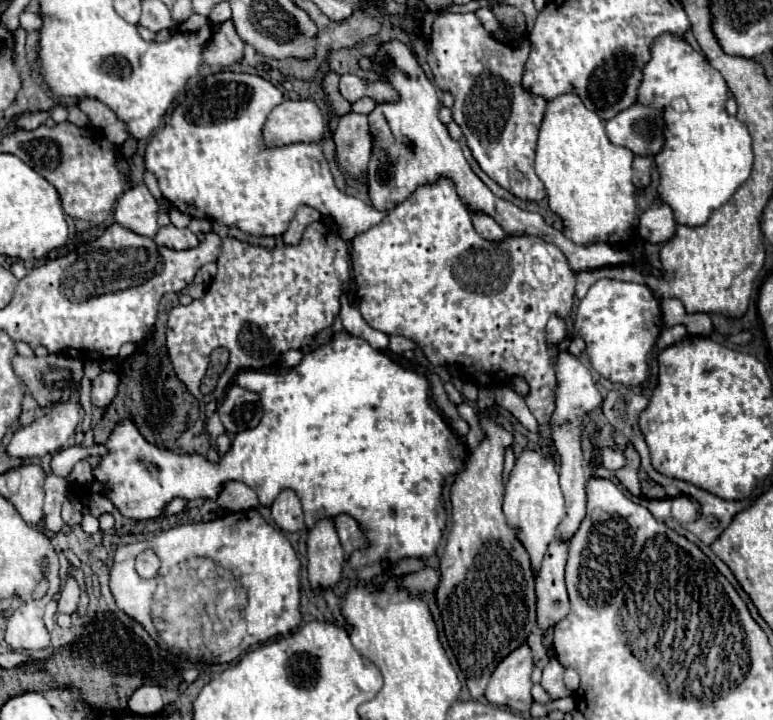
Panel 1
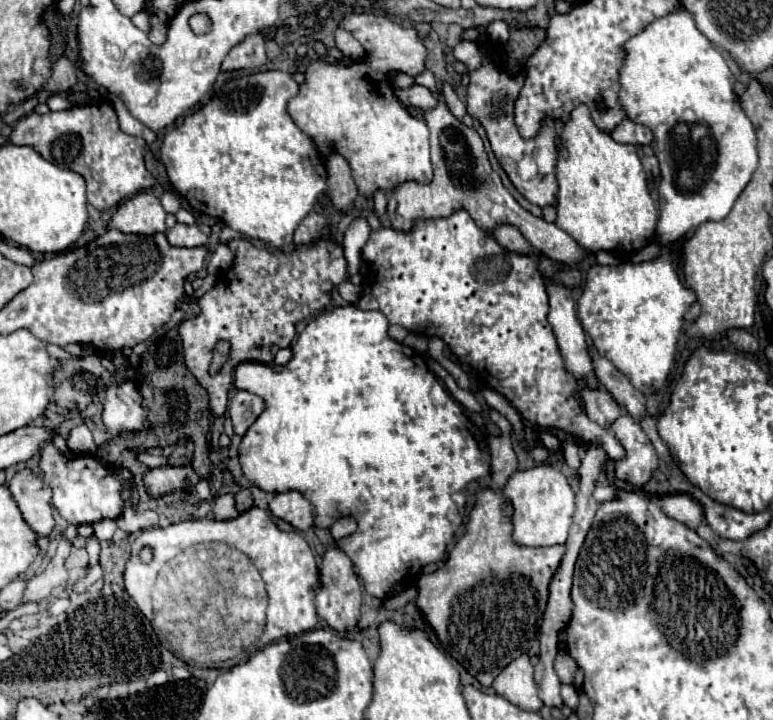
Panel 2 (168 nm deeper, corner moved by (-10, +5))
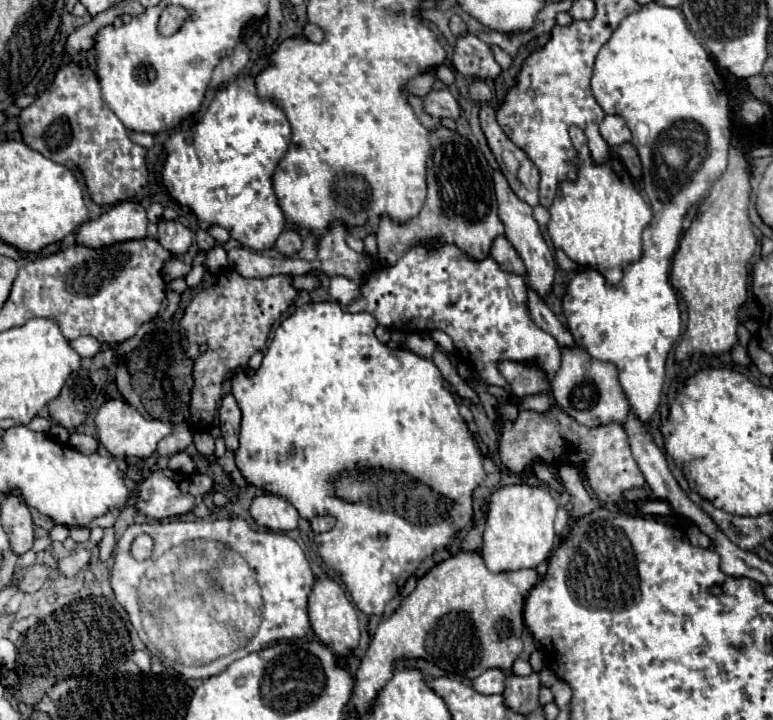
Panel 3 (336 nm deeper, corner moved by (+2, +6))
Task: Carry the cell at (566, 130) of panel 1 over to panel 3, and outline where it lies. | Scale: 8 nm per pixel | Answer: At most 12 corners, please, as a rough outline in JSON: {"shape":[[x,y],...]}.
{"shape":[[570,137],[578,181],[550,205],[554,247],[620,283],[652,209],[622,163]]}

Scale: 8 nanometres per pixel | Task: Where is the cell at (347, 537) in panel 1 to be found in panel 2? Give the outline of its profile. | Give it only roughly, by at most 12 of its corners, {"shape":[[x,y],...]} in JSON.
{"shape":[[346,516],[332,524],[334,540],[356,532],[356,520]]}

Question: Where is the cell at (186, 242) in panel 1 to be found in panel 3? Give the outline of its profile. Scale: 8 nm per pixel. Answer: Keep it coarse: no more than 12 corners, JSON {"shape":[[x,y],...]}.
{"shape":[[180,221],[158,223],[158,243],[172,255],[184,255],[192,233]]}

